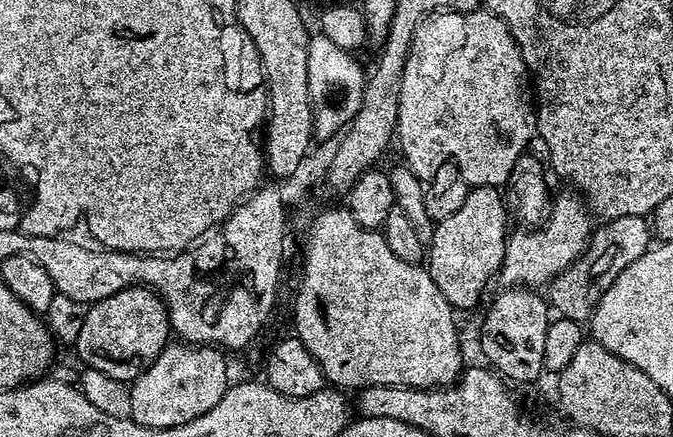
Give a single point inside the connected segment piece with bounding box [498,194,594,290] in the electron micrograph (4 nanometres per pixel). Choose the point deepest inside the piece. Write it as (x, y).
(533, 258)

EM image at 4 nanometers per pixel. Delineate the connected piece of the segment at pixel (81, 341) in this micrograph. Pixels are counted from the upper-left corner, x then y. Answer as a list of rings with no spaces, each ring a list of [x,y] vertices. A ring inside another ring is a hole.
[[[127,288],[88,308],[74,351],[80,355],[84,368],[102,370],[102,374],[110,374],[110,378],[115,380],[133,382],[154,363],[169,343],[167,304],[150,288]]]

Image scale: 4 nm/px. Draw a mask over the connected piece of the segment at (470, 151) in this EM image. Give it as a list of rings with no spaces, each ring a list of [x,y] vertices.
[[[441,10],[435,16],[429,16],[427,20],[422,21],[414,34],[414,42],[410,46],[410,54],[406,58],[406,66],[402,74],[400,109],[398,110],[395,139],[398,144],[400,140],[400,152],[404,155],[403,163],[419,180],[425,182],[431,180],[438,170],[438,166],[451,162],[458,166],[462,178],[466,178],[466,182],[472,188],[500,188],[509,183],[515,164],[520,156],[529,151],[528,143],[531,142],[532,136],[534,140],[537,135],[536,105],[534,103],[534,92],[530,87],[530,73],[520,53],[520,47],[516,45],[515,38],[510,34],[510,30],[502,18],[498,18],[487,10],[477,10],[475,12],[448,11]]]

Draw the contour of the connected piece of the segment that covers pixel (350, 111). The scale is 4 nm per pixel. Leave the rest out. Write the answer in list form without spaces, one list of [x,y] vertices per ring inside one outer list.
[[[323,34],[311,37],[308,41],[306,72],[317,141],[328,140],[332,135],[335,137],[341,130],[347,129],[362,106],[366,68],[356,58],[353,53],[334,46],[334,42],[330,42],[330,38]]]

